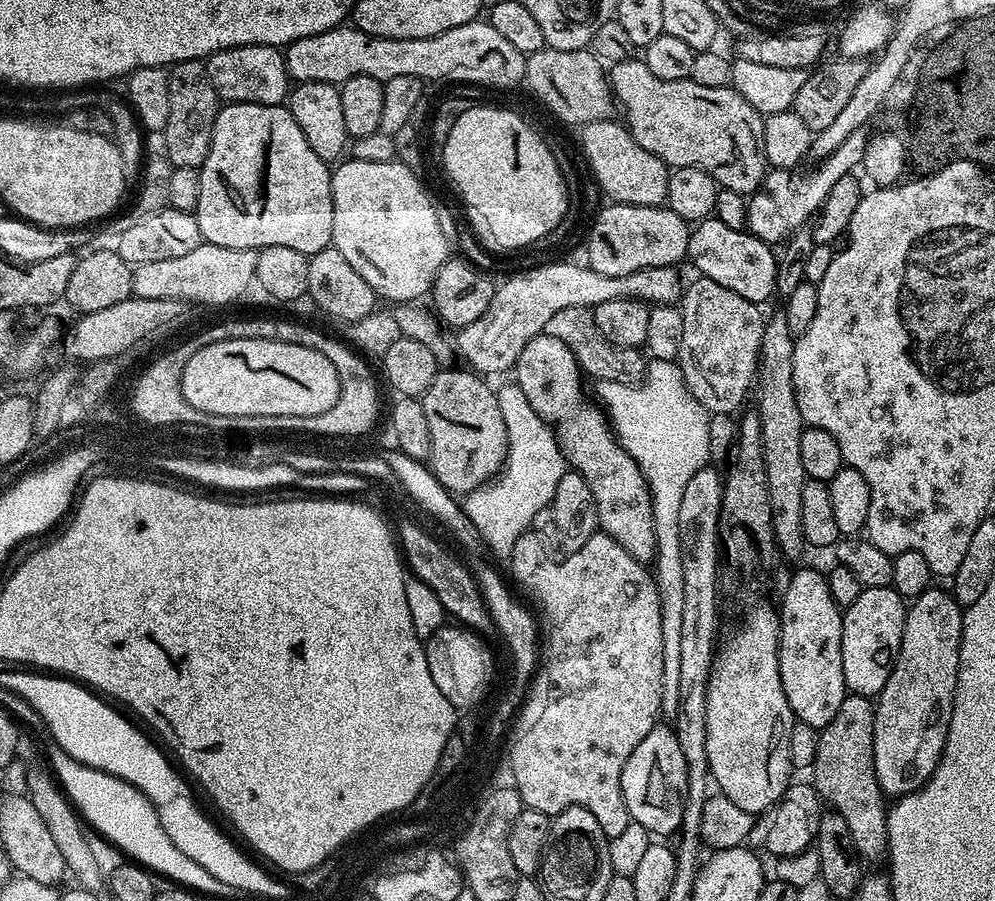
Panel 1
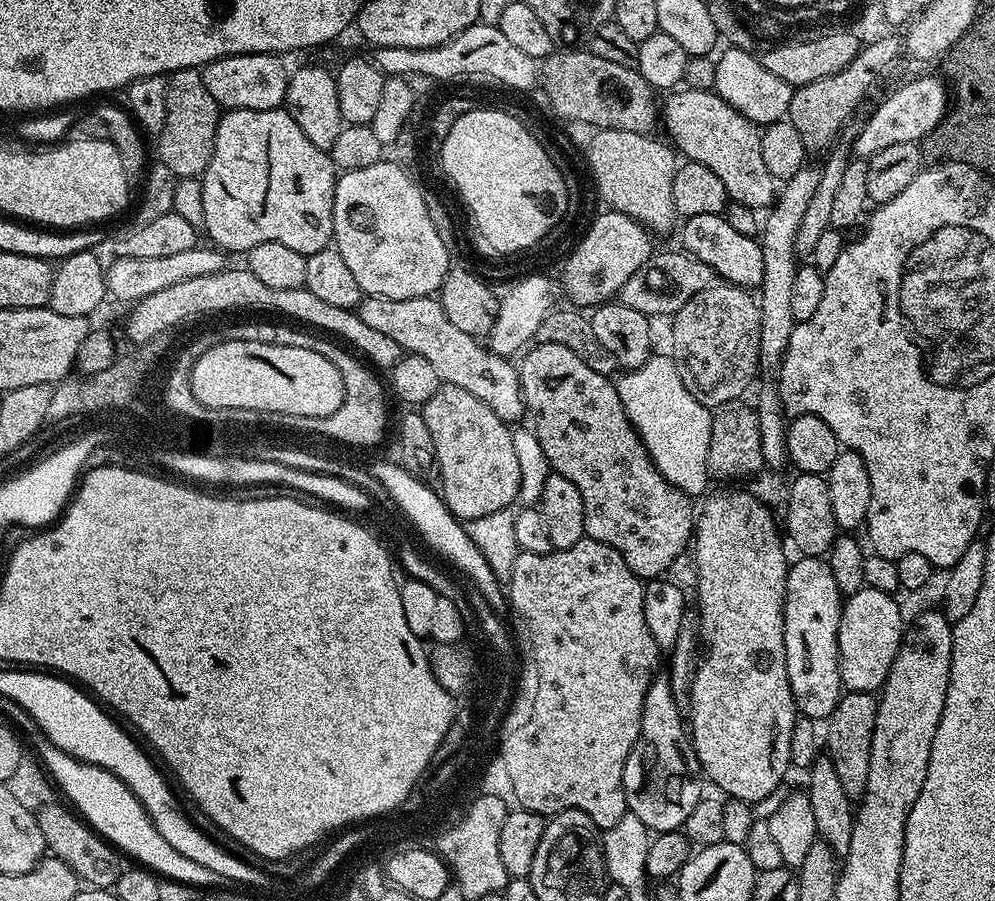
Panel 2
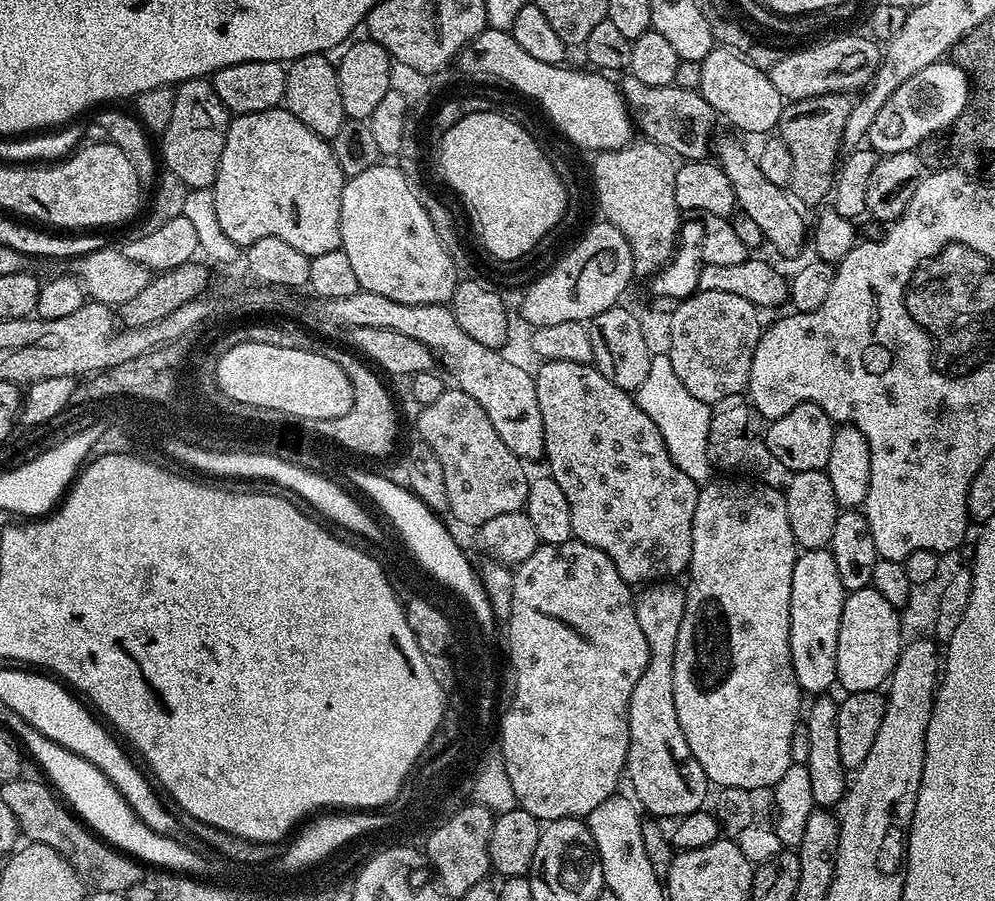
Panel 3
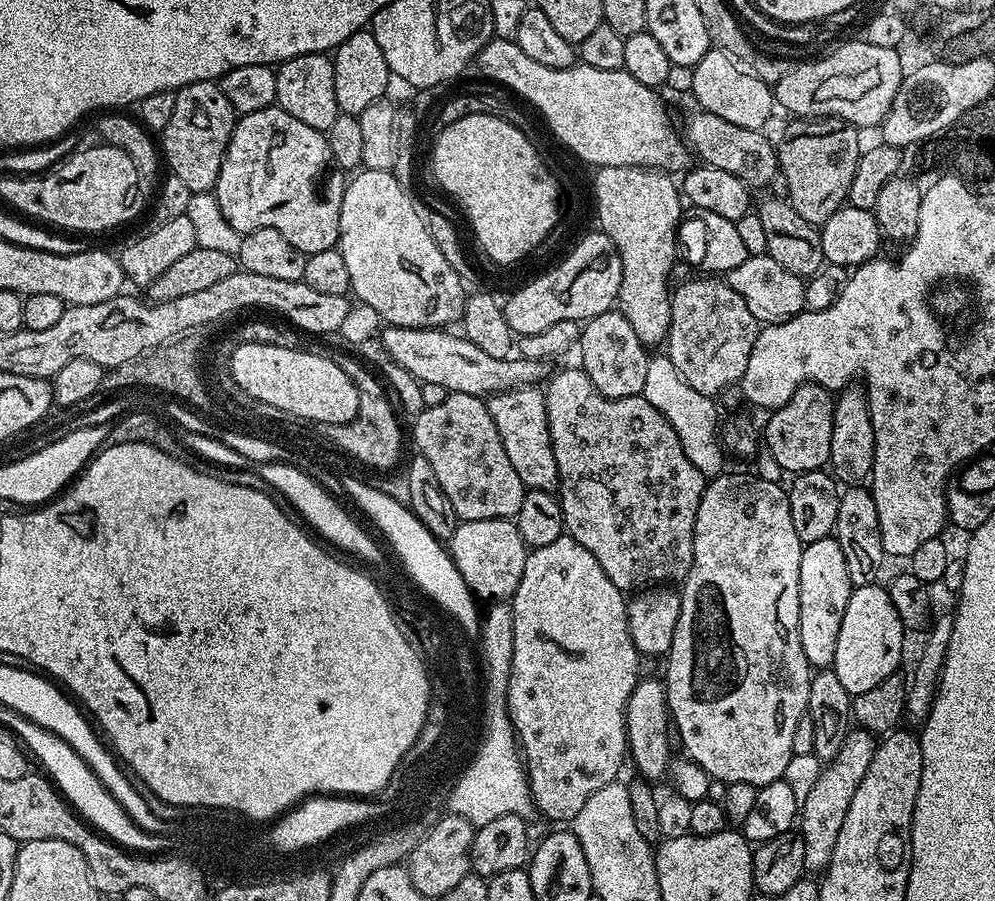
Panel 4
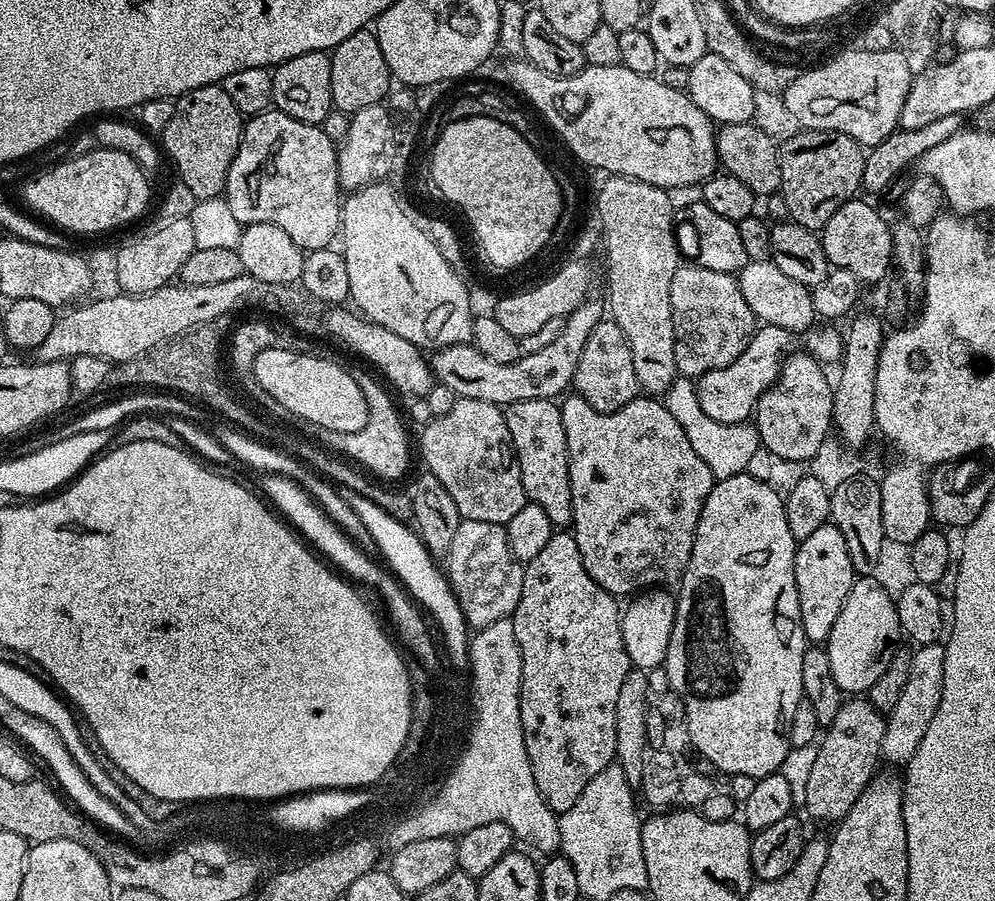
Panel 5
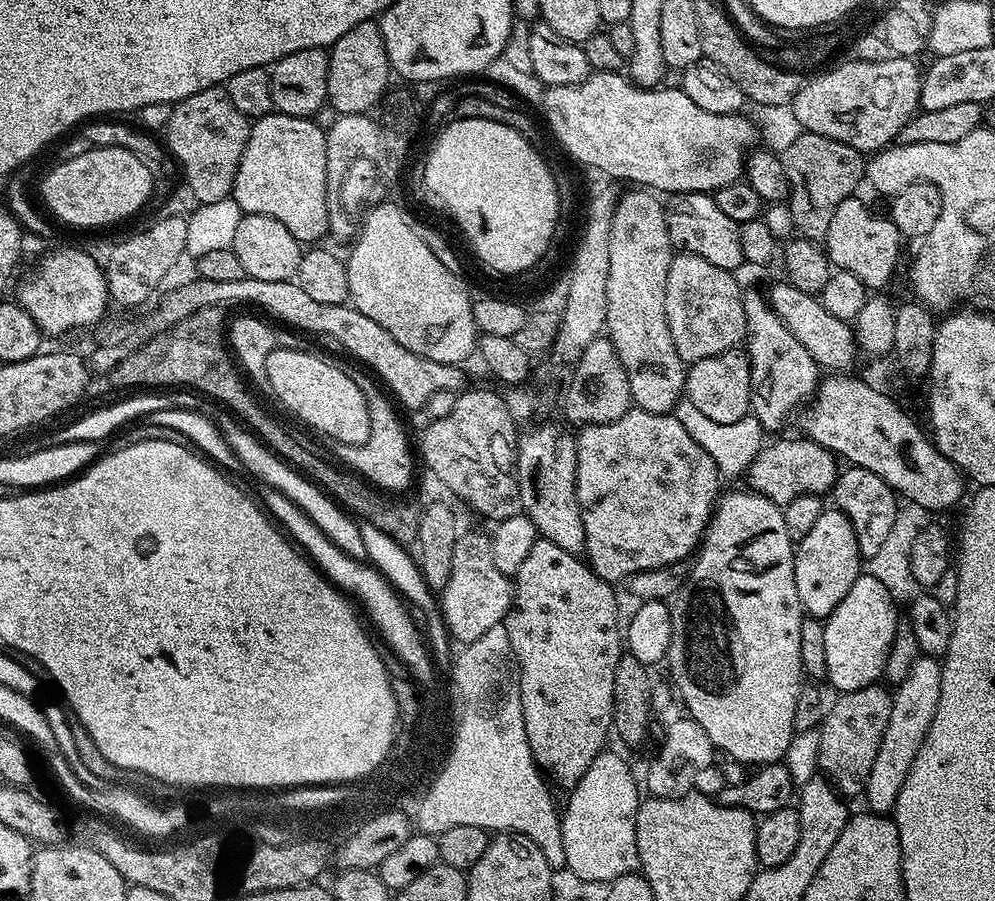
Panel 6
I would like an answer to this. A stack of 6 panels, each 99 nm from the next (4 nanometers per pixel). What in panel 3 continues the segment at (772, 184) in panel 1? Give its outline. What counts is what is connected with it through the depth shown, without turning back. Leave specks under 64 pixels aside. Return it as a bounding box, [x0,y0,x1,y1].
[867,62,970,156]

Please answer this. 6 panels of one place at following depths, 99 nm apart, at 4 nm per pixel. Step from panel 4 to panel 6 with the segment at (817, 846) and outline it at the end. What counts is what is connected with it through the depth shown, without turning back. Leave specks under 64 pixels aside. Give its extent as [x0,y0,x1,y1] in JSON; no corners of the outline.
[819,682,892,797]

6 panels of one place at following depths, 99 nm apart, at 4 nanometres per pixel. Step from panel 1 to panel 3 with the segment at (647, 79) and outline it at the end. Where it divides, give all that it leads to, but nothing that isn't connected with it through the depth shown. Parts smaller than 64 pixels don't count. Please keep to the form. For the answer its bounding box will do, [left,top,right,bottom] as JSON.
[714,136,806,256]

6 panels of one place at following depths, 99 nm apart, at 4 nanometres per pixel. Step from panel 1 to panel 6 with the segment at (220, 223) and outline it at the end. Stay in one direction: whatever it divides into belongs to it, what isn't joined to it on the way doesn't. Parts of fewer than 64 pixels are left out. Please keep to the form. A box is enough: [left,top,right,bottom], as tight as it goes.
[231,114,329,246]

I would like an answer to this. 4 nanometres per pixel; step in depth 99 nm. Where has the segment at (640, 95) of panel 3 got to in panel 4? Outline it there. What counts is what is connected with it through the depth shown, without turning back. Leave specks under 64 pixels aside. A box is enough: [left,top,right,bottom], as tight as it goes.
[682,110,778,189]

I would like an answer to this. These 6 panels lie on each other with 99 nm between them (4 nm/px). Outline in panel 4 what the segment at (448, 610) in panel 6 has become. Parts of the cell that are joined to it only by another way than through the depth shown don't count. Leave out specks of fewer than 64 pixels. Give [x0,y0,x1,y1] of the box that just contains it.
[446,519,529,601]

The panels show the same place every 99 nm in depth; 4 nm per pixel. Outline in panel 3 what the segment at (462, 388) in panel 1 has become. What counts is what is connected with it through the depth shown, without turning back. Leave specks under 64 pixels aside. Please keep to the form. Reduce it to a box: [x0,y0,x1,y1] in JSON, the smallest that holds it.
[416,386,529,530]

